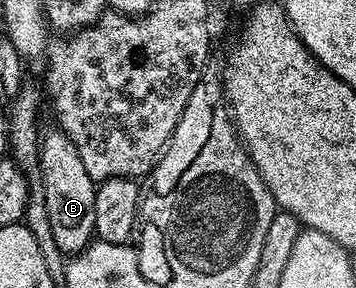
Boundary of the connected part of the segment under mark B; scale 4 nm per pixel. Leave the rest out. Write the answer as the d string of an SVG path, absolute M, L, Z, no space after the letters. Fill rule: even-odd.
M55 129L41 136L40 168L42 188L46 201L48 221L52 225L52 237L63 256L73 257L90 246L96 232L96 181L88 173L76 145L66 132Z

